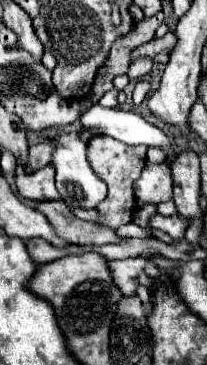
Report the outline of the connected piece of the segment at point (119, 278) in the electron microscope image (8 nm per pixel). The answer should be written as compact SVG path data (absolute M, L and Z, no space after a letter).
M135 257L135 259L121 259L121 261L111 261L111 273L115 273L115 283L119 283L119 289L123 291L125 297L135 295L137 291L137 277L145 271L147 259Z

